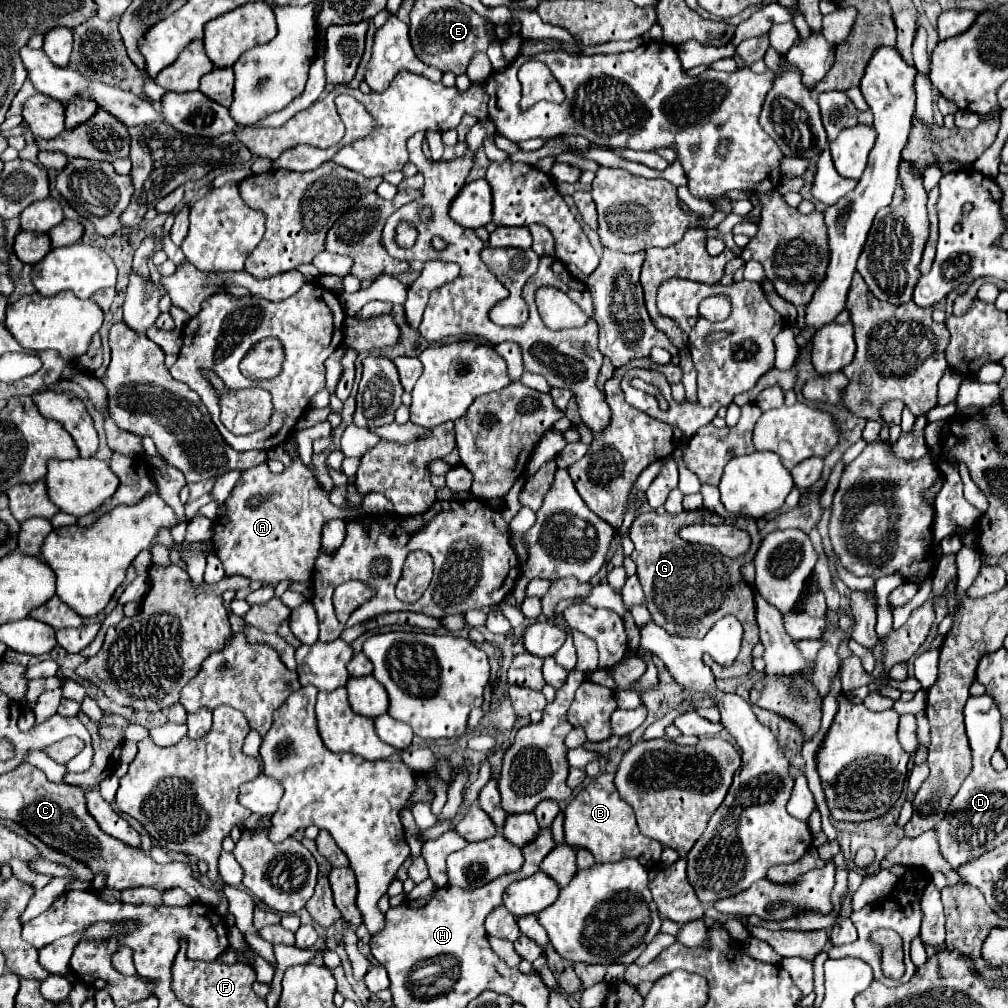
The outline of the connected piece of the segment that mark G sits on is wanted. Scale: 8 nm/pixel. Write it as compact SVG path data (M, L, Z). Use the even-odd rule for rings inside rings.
M695 509L695 511L683 511L679 515L671 515L671 513L663 513L663 515L657 515L655 511L651 513L639 513L633 523L631 523L631 529L629 529L629 539L633 541L635 545L635 551L631 555L631 559L637 563L637 575L639 575L639 581L643 585L643 591L645 591L645 605L651 613L651 619L661 625L669 635L675 635L675 637L697 637L697 639L703 639L707 635L707 631L725 615L737 615L739 621L743 623L743 647L741 647L741 653L739 653L739 673L735 671L735 667L721 667L717 665L709 655L703 655L703 661L705 665L711 667L713 675L717 679L731 679L731 677L745 677L753 671L753 657L751 657L751 651L753 647L759 643L759 627L755 623L755 593L751 591L751 587L747 587L747 583L743 583L743 577L739 575L743 563L751 563L755 555L743 555L739 559L731 559L731 557L725 557L721 555L719 551L715 551L713 547L707 547L707 545L697 545L697 543L687 543L683 539L677 537L677 529L681 525L689 525L689 523L699 523L699 521L709 521L709 523L723 523L723 519L715 513L711 513L709 509Z

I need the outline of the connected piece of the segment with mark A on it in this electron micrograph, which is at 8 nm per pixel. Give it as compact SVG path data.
M293 459L293 465L279 475L273 475L263 463L243 471L225 501L225 513L213 521L211 541L227 575L241 575L265 585L277 585L283 579L302 583L313 573L321 529L331 519L355 521L363 515L333 505L329 493L301 459Z

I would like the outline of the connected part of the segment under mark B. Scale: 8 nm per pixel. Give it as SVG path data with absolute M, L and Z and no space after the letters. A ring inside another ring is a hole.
M609 773L599 775L583 791L579 791L563 809L563 819L565 843L591 851L597 863L617 863L625 857L639 859L641 865L651 865L651 869L659 863L663 847L639 831L633 809L617 795L613 775Z

